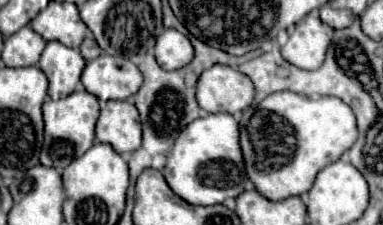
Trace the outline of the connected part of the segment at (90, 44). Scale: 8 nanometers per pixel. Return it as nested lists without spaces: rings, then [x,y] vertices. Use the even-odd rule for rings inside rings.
[[[88,34],[88,38],[82,42],[82,46],[80,46],[80,52],[84,54],[84,58],[86,60],[94,60],[94,58],[98,58],[100,54],[102,54],[102,50],[100,50],[100,46],[96,44],[96,40]]]

